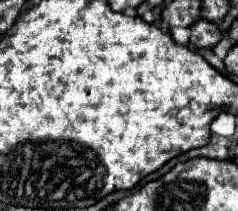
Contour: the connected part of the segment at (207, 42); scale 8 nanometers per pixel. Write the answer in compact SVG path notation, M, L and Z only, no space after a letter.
M197 20L191 26L191 44L197 48L213 48L221 40L221 32L217 30L217 24L207 20Z

